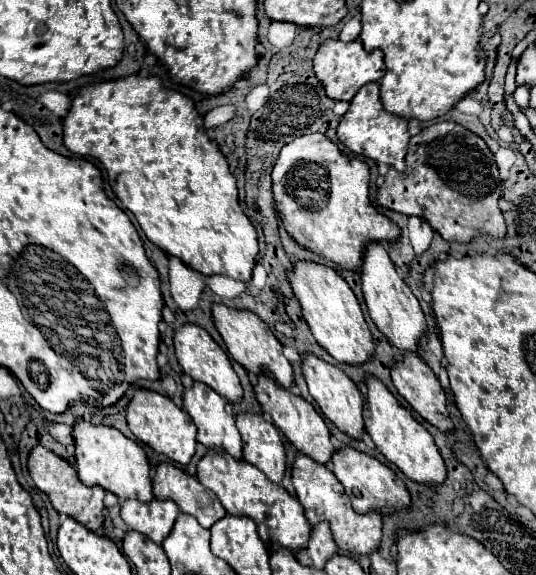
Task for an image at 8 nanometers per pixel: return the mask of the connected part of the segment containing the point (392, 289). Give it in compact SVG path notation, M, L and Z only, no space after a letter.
M381 244L367 246L363 266L361 266L361 280L363 280L363 294L365 294L369 316L375 322L375 326L381 330L381 334L387 336L387 340L401 352L417 354L421 348L419 340L427 332L427 322L425 322L425 316L421 312L417 298L397 274L387 250Z

